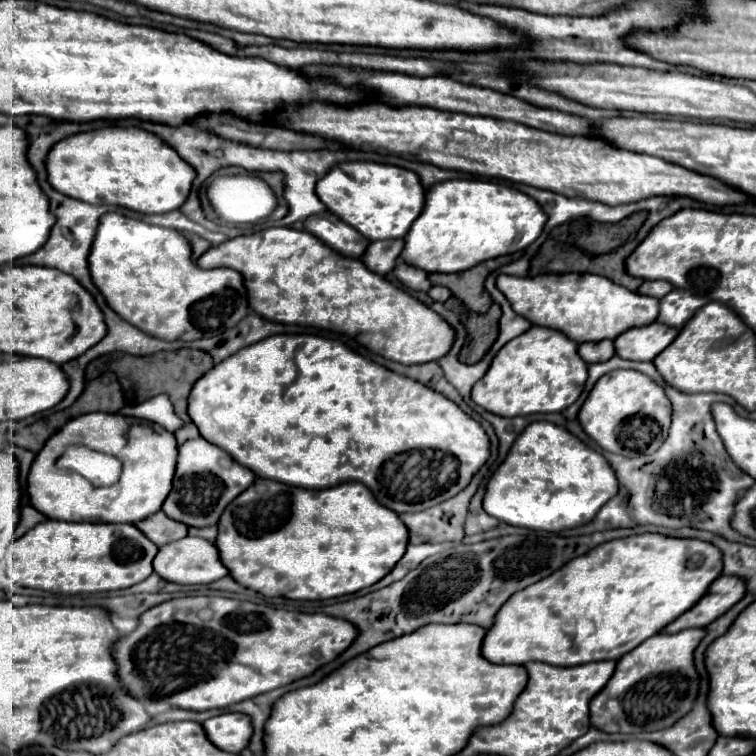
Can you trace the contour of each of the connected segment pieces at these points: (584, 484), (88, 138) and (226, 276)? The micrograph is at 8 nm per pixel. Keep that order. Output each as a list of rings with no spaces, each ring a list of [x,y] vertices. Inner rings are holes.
[[[532,422],[512,444],[510,454],[522,456],[516,466],[506,460],[486,484],[486,514],[510,526],[560,532],[588,524],[616,494],[618,480],[602,454],[574,438],[566,428],[550,422]]]
[[[108,126],[60,140],[46,158],[48,182],[60,194],[86,204],[112,204],[142,214],[178,210],[190,192],[194,170],[166,142],[142,128]]]
[[[108,212],[100,218],[100,226],[94,238],[92,254],[88,256],[90,274],[94,286],[104,294],[108,306],[132,326],[164,340],[198,340],[232,328],[248,312],[246,288],[242,276],[230,268],[202,270],[192,260],[190,244],[176,230],[150,226],[118,212]]]

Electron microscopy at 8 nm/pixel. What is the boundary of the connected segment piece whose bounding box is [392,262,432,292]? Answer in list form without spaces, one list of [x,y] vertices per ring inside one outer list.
[[[398,262],[396,268],[392,270],[392,274],[408,288],[412,290],[422,290],[428,292],[430,290],[430,280],[428,274],[424,274],[424,270],[412,270],[412,266],[404,266],[404,262]]]

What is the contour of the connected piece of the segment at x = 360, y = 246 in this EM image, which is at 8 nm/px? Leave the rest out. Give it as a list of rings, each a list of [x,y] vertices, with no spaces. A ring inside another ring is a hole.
[[[328,210],[322,214],[308,216],[304,220],[304,230],[320,238],[322,242],[326,242],[326,246],[336,250],[338,254],[344,254],[350,258],[360,258],[370,244],[362,234],[356,234],[356,230],[340,222],[340,218],[336,218]]]

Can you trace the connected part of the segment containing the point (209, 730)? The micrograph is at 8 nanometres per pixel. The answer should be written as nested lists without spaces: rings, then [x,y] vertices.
[[[236,712],[214,716],[206,720],[202,726],[206,730],[208,740],[216,748],[230,752],[230,754],[238,754],[240,750],[244,750],[252,736],[250,718],[244,714],[236,714]]]

